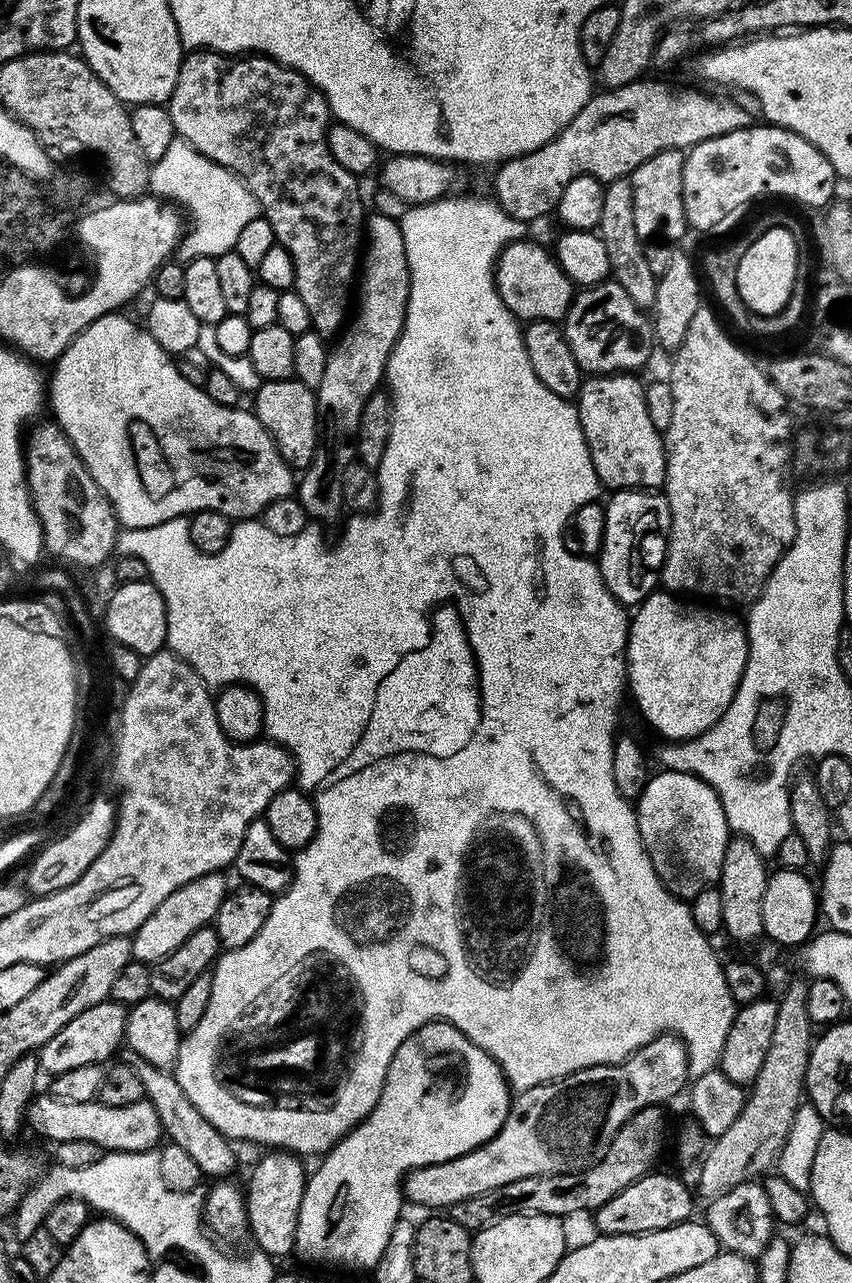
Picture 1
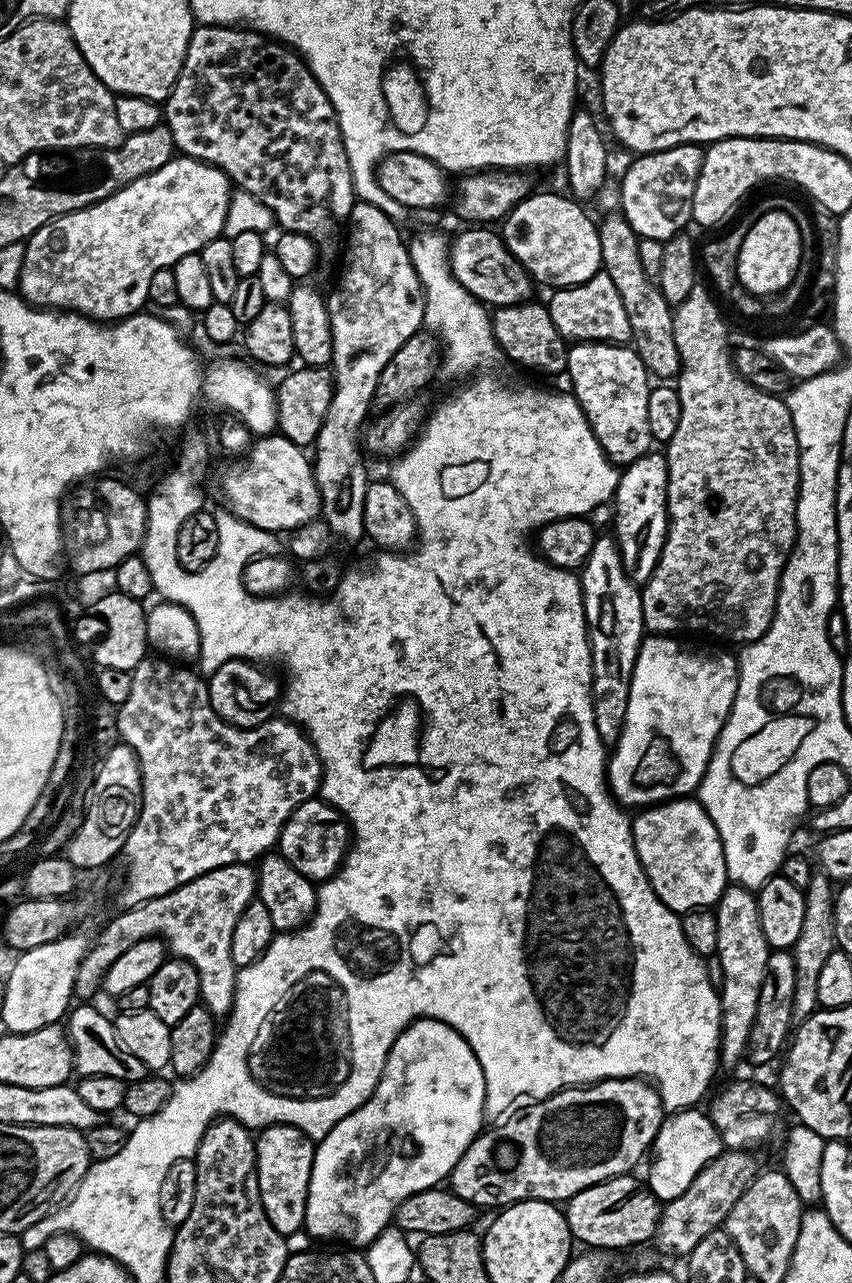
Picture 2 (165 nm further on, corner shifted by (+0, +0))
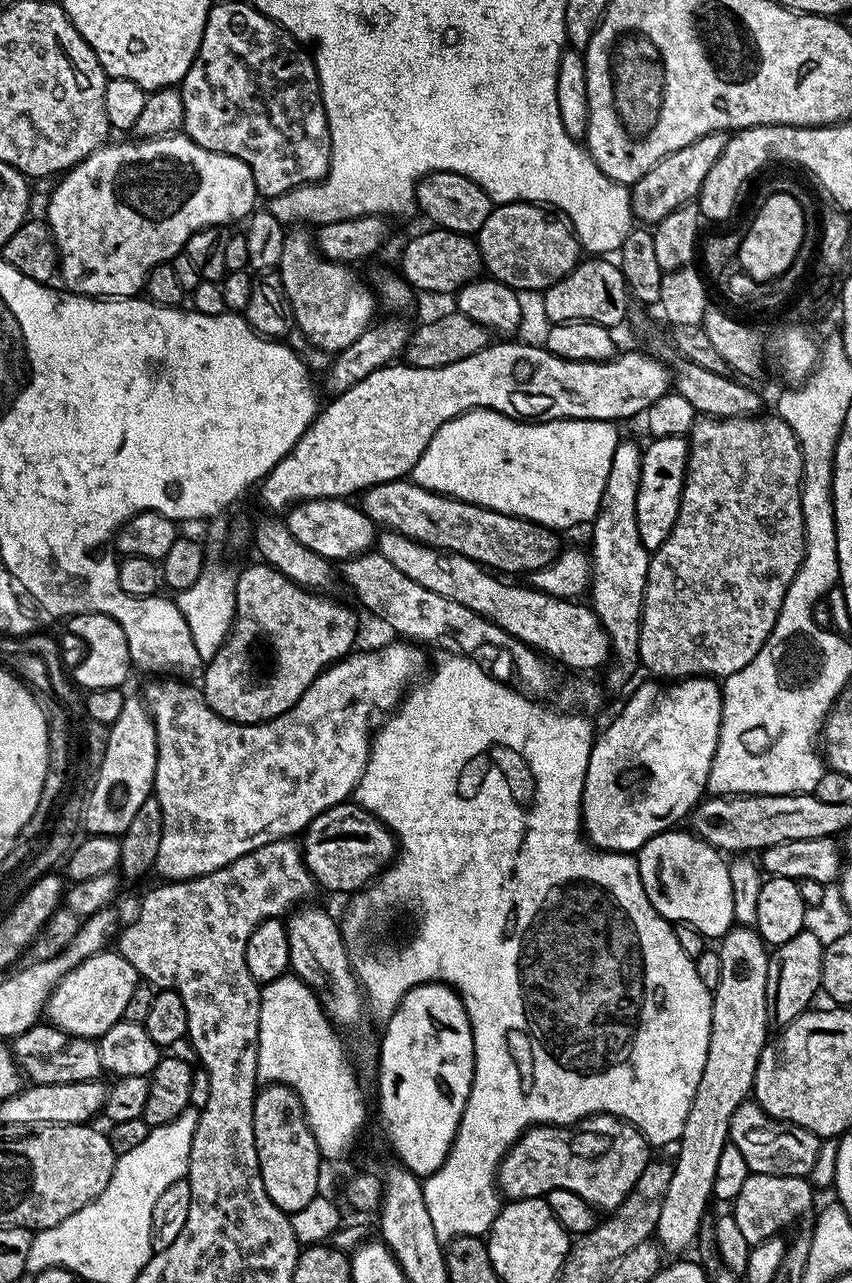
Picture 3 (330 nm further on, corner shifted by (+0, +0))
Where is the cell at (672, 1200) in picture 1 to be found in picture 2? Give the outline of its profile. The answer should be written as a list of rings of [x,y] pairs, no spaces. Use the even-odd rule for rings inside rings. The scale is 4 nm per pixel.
[[[635,1175],[615,1176],[601,1184],[590,1186],[574,1194],[566,1202],[568,1225],[573,1241],[592,1250],[632,1248],[653,1239],[660,1224],[662,1204],[647,1183],[635,1180]]]

